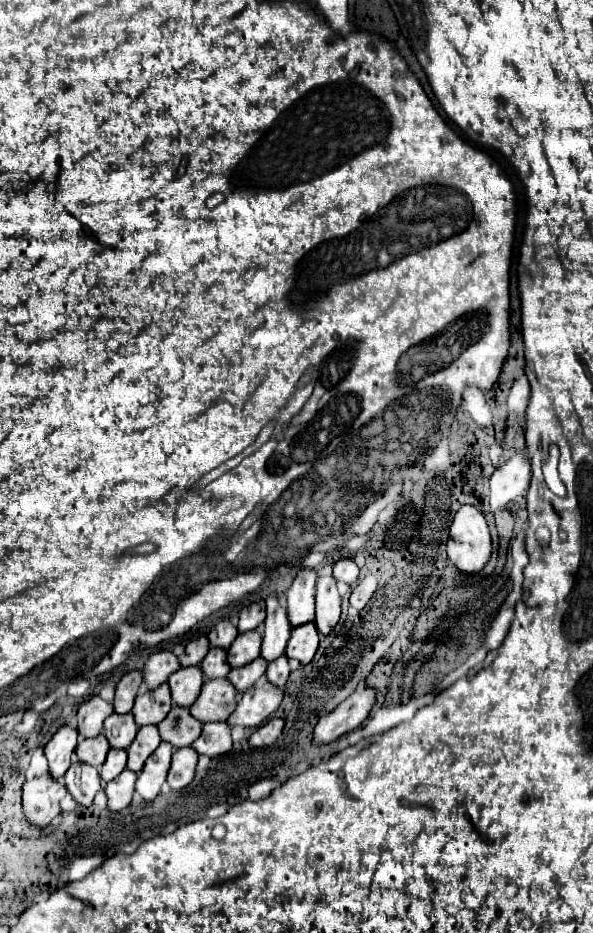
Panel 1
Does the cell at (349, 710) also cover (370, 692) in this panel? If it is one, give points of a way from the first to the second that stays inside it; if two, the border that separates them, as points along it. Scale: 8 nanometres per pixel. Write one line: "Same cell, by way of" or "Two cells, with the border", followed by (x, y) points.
Same cell, by way of (359, 705)

